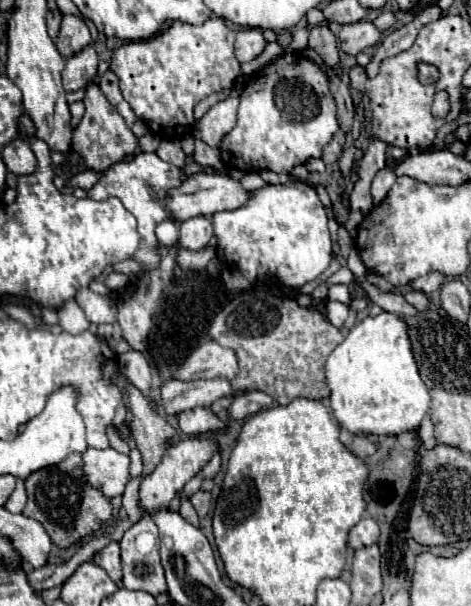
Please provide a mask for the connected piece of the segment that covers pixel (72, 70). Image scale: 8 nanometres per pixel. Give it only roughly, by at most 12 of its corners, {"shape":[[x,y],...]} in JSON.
{"shape":[[89,44],[67,58],[63,86],[75,92],[97,74],[97,52]]}

